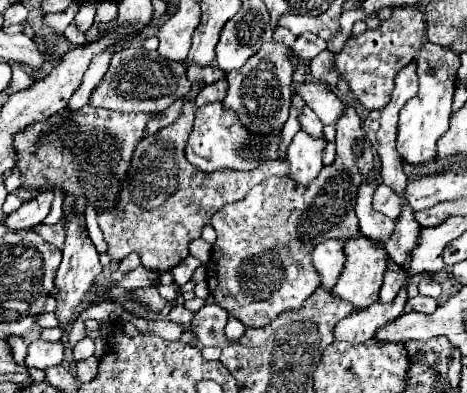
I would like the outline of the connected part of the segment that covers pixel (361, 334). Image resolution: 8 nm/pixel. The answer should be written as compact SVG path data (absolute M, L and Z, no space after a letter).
M406 284L402 286L400 296L396 296L392 304L376 302L372 304L372 308L364 308L364 312L352 312L344 320L340 320L334 328L334 340L350 342L352 346L370 340L382 324L404 314L404 304L406 304Z

